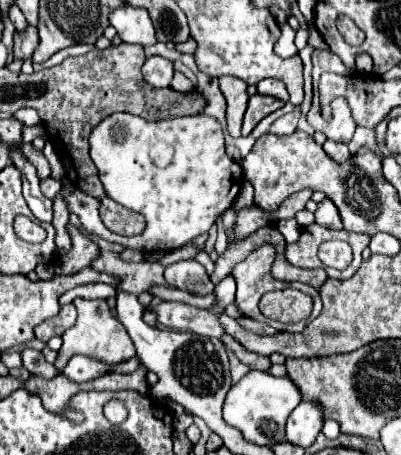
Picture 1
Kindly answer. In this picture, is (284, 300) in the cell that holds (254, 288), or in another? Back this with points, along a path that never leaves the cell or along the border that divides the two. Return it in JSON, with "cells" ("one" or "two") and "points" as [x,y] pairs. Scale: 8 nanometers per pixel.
{"cells":"two","points":[[290,287],[286,290],[267,292],[260,299],[260,311],[268,319],[273,320],[273,322],[280,322],[285,324],[307,322]]}

